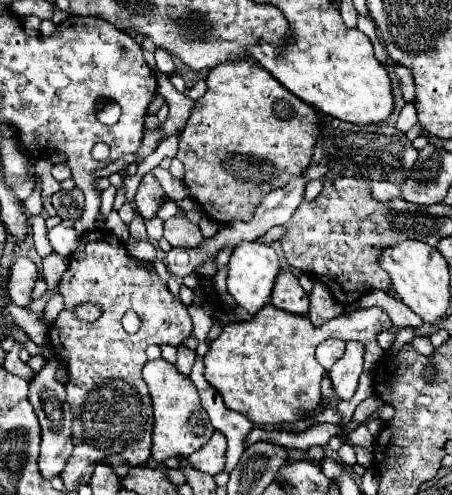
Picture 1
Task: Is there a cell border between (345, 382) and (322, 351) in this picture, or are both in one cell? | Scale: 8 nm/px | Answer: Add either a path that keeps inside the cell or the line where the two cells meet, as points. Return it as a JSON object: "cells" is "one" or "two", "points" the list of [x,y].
{"cells":"two","points":[[327,374],[330,371],[330,368],[332,368],[332,366],[344,355],[345,341]]}

